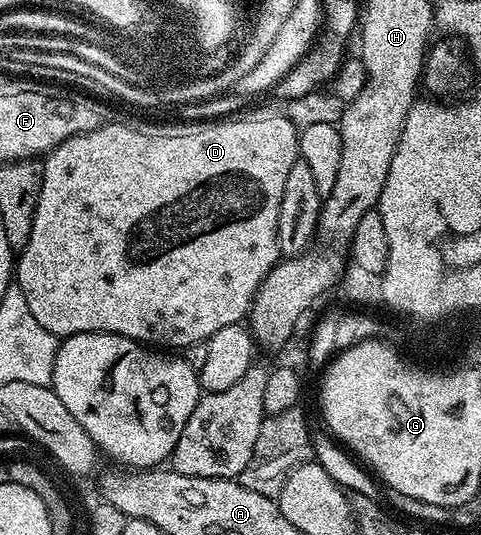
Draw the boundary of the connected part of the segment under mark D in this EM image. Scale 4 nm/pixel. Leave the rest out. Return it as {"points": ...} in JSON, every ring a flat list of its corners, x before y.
{"points":[[281,115,267,116,261,121,241,121,231,116,229,119,194,119,191,125,113,125,107,123,91,133,81,133,64,143,60,143,45,158,42,167,42,186,40,187,40,203,36,203,36,215,32,221,32,235,28,235,28,243,16,257,16,283,20,291,24,291,24,299,28,299,28,311,44,331,53,337,65,339,77,333,115,333,133,341,141,341,147,347,165,347,170,351,187,349,192,343,207,341,220,327,239,324,249,314,256,291,260,283,272,271,272,267,280,260,278,251,278,220,280,219,280,199,284,199,284,182,288,171,292,171,292,163,299,160,298,134,300,129]]}

